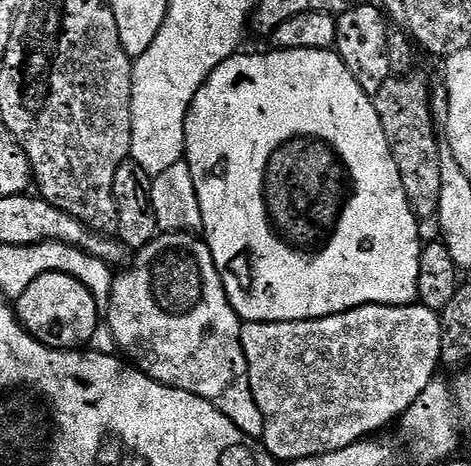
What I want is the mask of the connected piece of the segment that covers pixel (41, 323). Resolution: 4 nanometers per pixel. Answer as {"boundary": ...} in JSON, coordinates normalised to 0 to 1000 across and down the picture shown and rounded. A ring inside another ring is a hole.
{"boundary":[[[138,586],[89,590],[36,642],[36,674],[51,702],[96,740],[130,753],[183,747],[210,702],[212,644],[172,603]]]}

